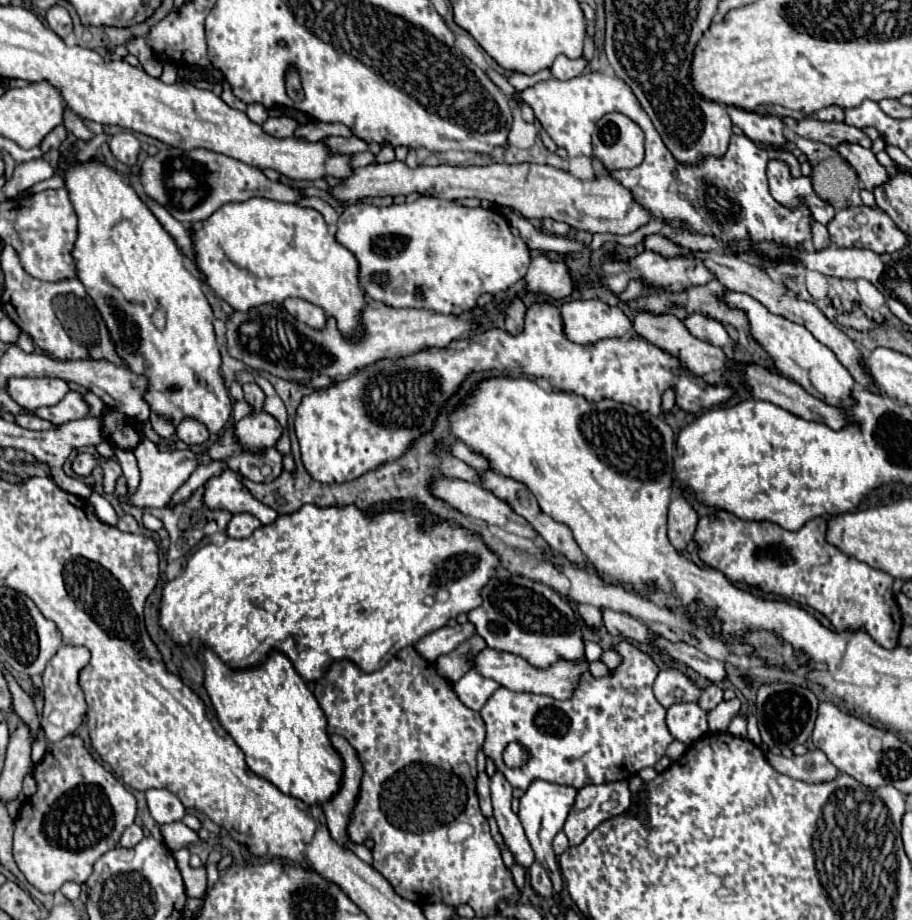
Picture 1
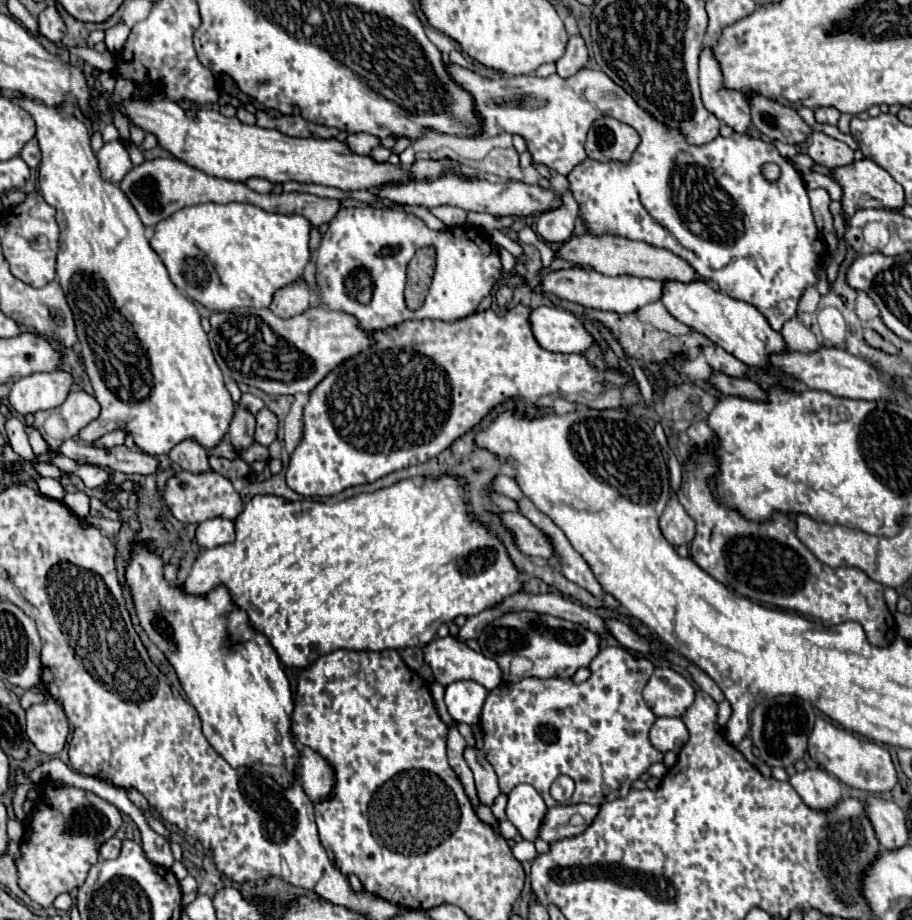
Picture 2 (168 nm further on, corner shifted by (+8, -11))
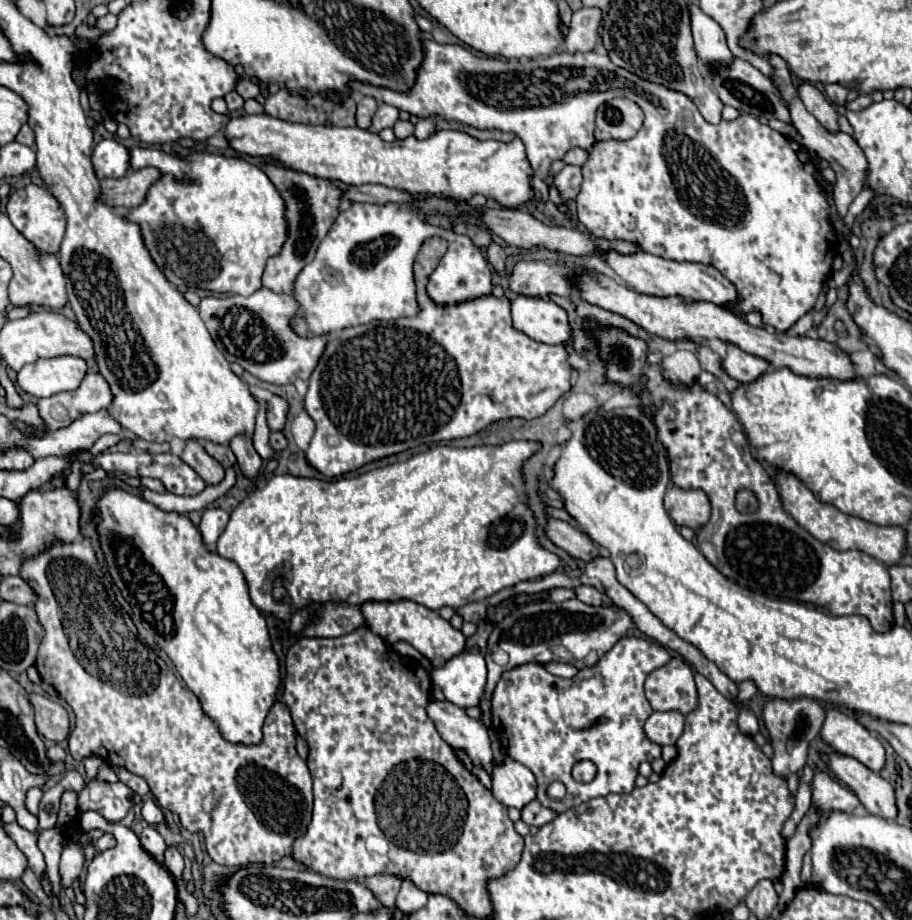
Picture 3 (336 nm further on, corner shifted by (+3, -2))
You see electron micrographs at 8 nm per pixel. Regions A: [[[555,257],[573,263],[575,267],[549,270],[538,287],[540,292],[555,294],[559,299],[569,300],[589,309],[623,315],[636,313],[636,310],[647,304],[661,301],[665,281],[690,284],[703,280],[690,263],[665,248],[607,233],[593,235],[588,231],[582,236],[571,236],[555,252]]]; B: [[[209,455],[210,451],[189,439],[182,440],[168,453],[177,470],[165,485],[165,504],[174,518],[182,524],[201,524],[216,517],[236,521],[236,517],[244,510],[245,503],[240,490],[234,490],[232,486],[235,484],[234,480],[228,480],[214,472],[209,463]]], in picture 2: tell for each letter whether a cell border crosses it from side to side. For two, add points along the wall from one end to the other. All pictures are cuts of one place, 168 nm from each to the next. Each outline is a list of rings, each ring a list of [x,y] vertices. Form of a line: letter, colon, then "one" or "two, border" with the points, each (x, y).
A: two, border (575, 265), (588, 266), (606, 275), (628, 273), (664, 281)
B: two, border (177, 469), (180, 468), (192, 472), (210, 469)

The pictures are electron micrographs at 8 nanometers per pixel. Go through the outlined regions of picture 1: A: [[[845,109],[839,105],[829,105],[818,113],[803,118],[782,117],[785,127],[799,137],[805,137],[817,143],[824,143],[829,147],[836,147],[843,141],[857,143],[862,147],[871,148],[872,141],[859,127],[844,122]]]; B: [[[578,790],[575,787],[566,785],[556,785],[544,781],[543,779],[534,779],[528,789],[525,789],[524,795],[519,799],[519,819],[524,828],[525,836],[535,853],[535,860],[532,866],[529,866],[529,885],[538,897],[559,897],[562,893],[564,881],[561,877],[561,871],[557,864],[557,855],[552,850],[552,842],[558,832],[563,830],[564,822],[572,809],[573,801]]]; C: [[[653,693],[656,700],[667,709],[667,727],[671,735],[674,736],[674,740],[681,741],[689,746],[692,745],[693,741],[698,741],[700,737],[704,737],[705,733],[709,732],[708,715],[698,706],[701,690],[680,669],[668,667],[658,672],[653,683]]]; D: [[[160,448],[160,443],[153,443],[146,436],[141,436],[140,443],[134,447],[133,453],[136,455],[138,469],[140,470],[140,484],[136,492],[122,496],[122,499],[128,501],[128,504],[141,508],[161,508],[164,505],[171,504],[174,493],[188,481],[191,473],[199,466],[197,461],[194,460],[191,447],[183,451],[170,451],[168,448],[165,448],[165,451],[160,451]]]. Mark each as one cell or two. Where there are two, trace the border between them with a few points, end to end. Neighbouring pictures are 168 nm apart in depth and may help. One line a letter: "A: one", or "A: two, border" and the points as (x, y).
A: two, border (815, 116), (822, 120), (843, 121)
B: two, border (534, 860), (547, 872), (552, 885), (552, 892), (555, 895)
C: two, border (697, 702), (678, 702), (672, 704), (667, 709)
D: one

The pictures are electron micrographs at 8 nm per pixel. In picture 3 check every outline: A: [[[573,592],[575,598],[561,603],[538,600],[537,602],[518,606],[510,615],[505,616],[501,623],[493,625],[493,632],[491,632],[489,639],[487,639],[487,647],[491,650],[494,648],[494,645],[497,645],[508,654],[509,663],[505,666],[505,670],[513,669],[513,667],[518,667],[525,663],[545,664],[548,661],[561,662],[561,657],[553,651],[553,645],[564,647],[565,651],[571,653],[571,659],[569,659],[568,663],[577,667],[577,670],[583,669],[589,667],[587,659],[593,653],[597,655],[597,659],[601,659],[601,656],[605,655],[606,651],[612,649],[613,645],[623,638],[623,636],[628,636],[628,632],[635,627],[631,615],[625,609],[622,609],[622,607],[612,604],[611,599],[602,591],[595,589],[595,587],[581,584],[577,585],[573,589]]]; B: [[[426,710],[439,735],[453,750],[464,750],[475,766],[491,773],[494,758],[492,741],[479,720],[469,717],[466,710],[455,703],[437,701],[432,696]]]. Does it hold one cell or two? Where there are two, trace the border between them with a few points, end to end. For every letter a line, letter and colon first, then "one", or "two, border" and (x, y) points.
A: two, border (575, 598), (593, 605), (611, 604)
B: one

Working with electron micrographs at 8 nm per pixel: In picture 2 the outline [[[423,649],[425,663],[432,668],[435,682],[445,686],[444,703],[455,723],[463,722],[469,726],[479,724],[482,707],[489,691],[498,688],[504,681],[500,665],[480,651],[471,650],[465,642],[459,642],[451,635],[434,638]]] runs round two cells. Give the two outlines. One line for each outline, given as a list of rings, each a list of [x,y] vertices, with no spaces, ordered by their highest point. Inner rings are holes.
[[[451,635],[444,638],[434,638],[423,649],[425,663],[432,668],[435,682],[442,684],[442,686],[446,687],[448,684],[459,680],[471,680],[492,691],[504,681],[503,672],[498,663],[492,658],[484,656],[480,651],[471,650],[465,642],[459,642]]]
[[[459,680],[445,687],[444,703],[455,723],[479,724],[489,690],[471,680]]]

